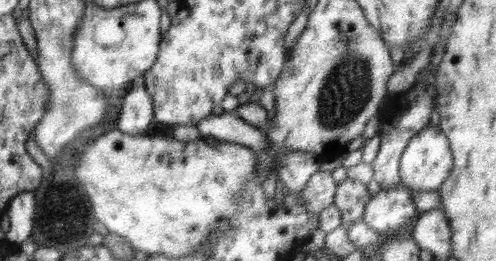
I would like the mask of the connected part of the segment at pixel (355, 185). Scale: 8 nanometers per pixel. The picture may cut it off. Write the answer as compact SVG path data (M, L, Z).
M347 178L337 184L334 204L341 213L341 225L349 229L357 221L362 221L366 212L366 203L372 200L366 184Z

